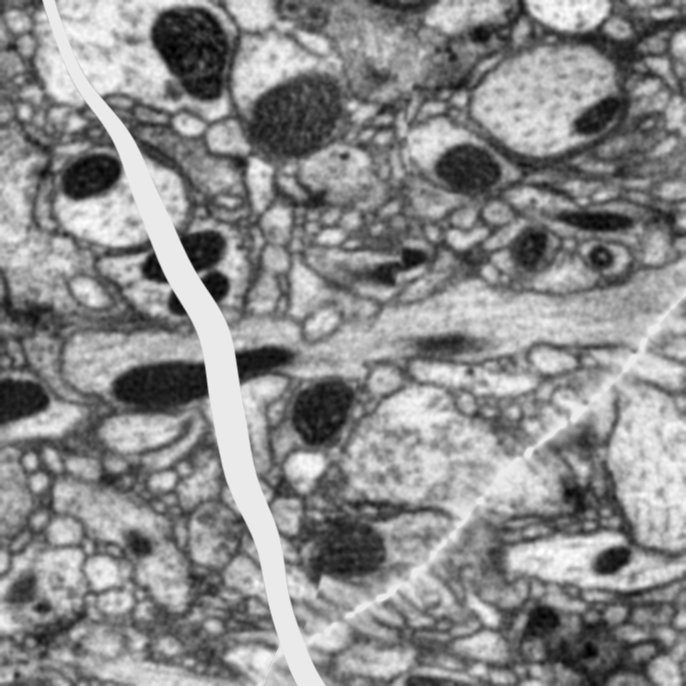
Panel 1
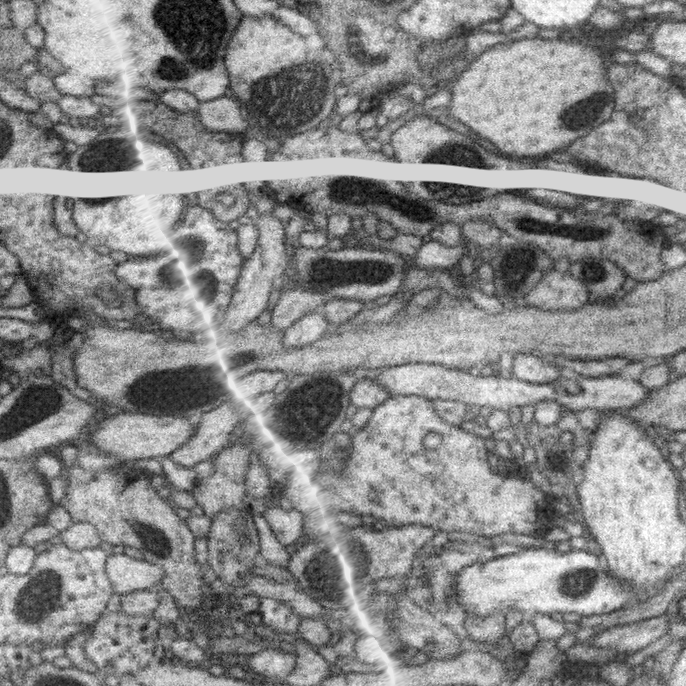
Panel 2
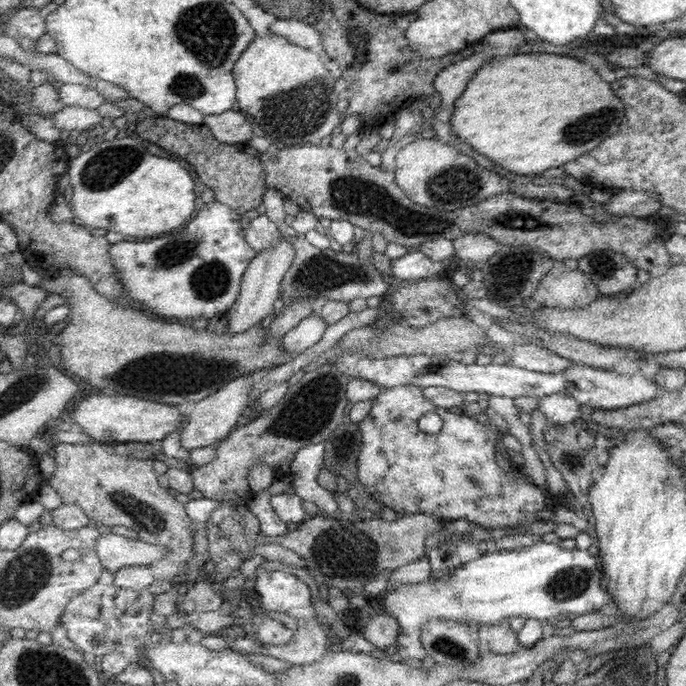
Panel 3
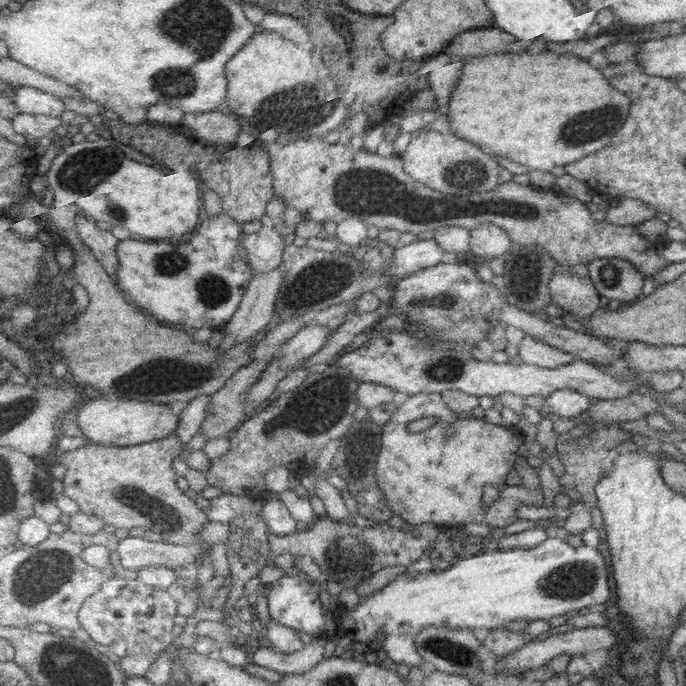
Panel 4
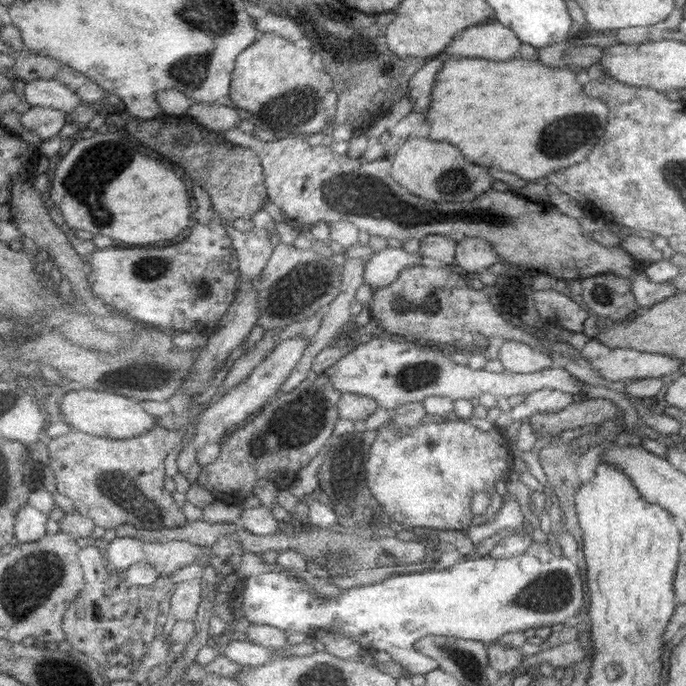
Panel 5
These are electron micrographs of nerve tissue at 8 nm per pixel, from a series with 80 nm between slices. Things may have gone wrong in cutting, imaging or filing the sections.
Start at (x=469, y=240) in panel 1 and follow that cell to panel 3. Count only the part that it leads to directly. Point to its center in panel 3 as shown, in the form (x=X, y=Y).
(x=414, y=266)

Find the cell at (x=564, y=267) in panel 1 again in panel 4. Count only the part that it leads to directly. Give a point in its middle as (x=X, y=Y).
(x=575, y=295)

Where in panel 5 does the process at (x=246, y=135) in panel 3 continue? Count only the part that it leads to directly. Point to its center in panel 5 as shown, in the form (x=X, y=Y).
(x=220, y=118)

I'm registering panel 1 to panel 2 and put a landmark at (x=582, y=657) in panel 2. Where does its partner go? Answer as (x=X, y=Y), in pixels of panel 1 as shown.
(x=600, y=640)

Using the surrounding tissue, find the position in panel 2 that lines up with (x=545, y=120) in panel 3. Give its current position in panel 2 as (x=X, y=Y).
(x=536, y=106)

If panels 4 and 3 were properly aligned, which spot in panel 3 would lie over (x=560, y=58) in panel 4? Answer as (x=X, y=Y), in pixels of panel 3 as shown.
(x=557, y=62)

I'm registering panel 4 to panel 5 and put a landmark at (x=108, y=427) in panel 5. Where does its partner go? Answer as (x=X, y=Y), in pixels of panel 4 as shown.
(x=115, y=436)

